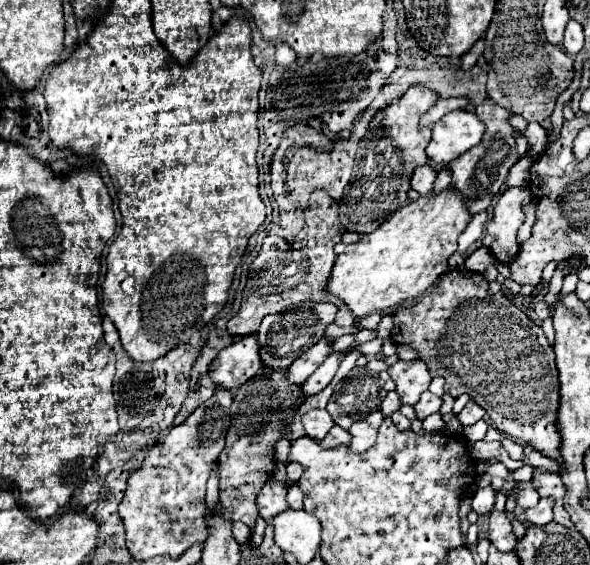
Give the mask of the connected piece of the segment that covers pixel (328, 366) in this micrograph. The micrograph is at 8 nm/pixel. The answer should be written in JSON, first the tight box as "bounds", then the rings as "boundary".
{"bounds":[302,351,350,397],"boundary":[[[336,351],[336,353],[330,353],[328,359],[312,373],[312,375],[308,377],[308,381],[302,385],[304,395],[310,397],[310,395],[322,391],[322,389],[332,381],[332,377],[334,377],[338,365],[342,363],[342,359],[344,359],[348,353],[350,353],[350,351]]]}

